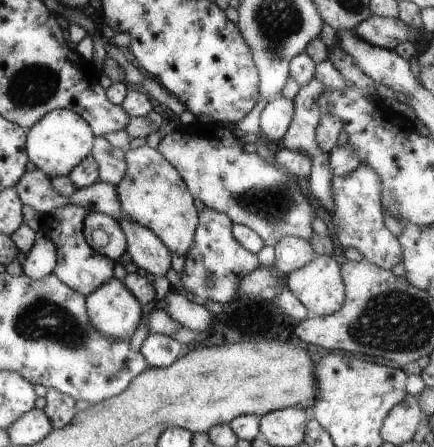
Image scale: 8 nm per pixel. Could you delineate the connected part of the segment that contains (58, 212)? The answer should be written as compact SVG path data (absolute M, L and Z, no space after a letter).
M72 203L59 206L41 217L41 230L52 240L57 250L57 263L53 273L64 284L84 296L114 277L113 270L116 264L111 258L96 252L85 239L83 224L85 217L90 213L92 212L88 207Z

